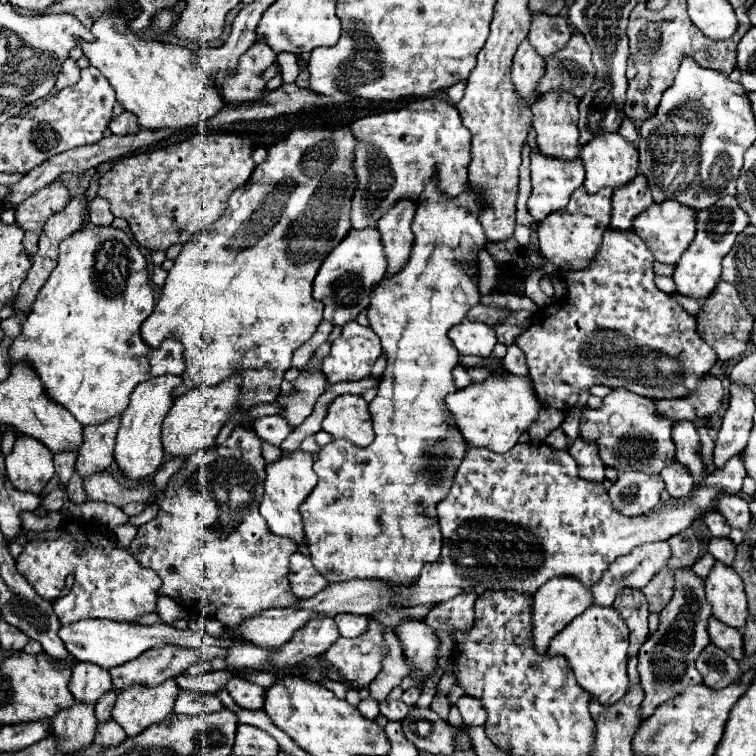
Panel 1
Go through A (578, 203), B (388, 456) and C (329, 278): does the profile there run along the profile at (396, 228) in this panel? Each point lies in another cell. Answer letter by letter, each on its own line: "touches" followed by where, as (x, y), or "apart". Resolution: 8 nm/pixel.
A: apart
B: touches (412, 243)
C: touches (383, 250)

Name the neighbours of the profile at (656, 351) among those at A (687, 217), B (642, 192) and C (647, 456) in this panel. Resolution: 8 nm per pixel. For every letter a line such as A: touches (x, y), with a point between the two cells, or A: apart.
A: touches (645, 244)
B: touches (620, 229)
C: touches (634, 393)

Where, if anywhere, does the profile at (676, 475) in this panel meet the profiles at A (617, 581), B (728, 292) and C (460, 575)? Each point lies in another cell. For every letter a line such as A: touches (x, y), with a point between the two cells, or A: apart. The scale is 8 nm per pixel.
A: apart
B: apart
C: touches (679, 499)

